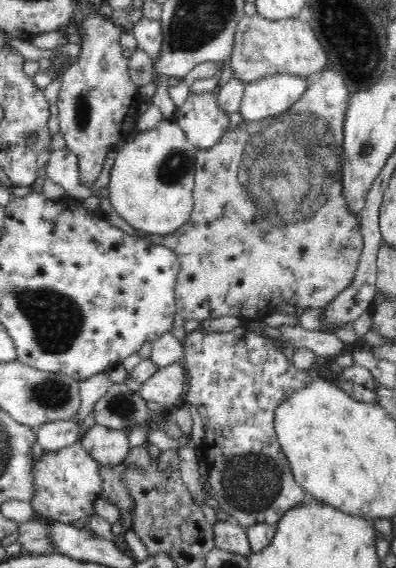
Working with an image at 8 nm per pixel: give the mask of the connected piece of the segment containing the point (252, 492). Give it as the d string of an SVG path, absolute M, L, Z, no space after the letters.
M245 318L243 321L245 324L241 327L237 327L227 332L207 332L203 329L195 330L186 335L185 343L185 357L183 357L181 364L184 367L186 383L189 383L191 389L186 389L185 392L185 404L195 405L195 409L199 411L199 415L204 423L205 438L203 439L202 448L204 452L204 460L208 467L208 481L210 485L207 489L210 490L213 498L216 500L217 507L221 508L225 513L231 516L231 520L243 528L247 529L256 524L277 525L277 523L286 516L286 512L289 512L293 508L299 508L303 503L306 503L307 493L299 484L296 483L290 463L287 456L280 449L280 443L274 430L274 415L278 409L278 405L285 401L287 397L298 392L299 389L303 389L314 380L311 377L311 372L299 371L287 358L285 352L281 353L280 340L276 338L267 339L266 335L261 333L257 335L257 331L254 331L250 327L250 324L255 322L256 319Z

